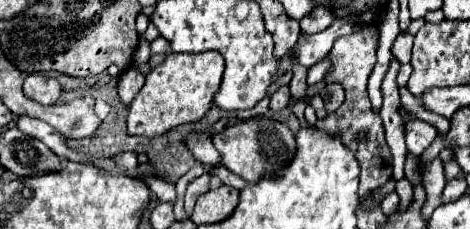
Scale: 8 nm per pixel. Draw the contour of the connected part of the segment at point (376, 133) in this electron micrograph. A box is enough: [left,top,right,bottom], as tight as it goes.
[315,27,393,203]

